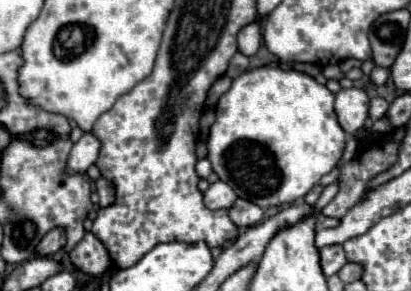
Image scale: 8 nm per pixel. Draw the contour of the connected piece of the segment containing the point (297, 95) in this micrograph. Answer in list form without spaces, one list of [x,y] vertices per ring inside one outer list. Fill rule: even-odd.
[[[253,68],[233,80],[231,88],[217,104],[217,118],[211,126],[207,148],[209,162],[219,180],[227,182],[235,194],[257,206],[279,206],[303,198],[319,180],[329,174],[345,150],[345,132],[333,110],[335,94],[313,76],[283,68]]]

